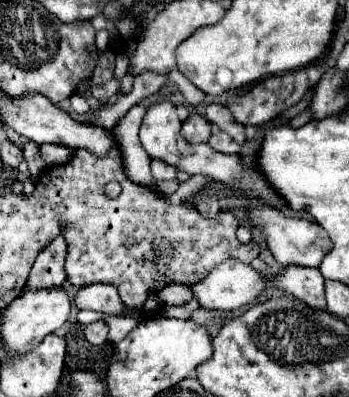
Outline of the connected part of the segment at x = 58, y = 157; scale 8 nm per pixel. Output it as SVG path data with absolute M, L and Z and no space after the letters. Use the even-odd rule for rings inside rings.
M41 144L39 154L45 160L45 164L55 166L55 164L65 164L71 158L73 150L67 146L59 146L59 144Z

